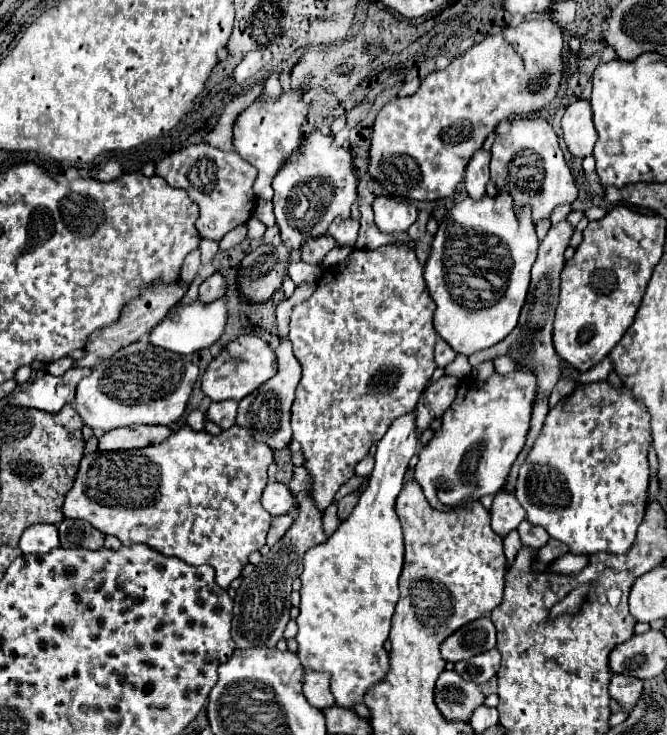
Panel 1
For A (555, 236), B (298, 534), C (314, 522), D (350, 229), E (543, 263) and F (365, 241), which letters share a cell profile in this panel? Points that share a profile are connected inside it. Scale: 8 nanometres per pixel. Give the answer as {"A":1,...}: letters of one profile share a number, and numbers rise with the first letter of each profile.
{"A":1,"B":2,"C":2,"D":3,"E":1,"F":4}

